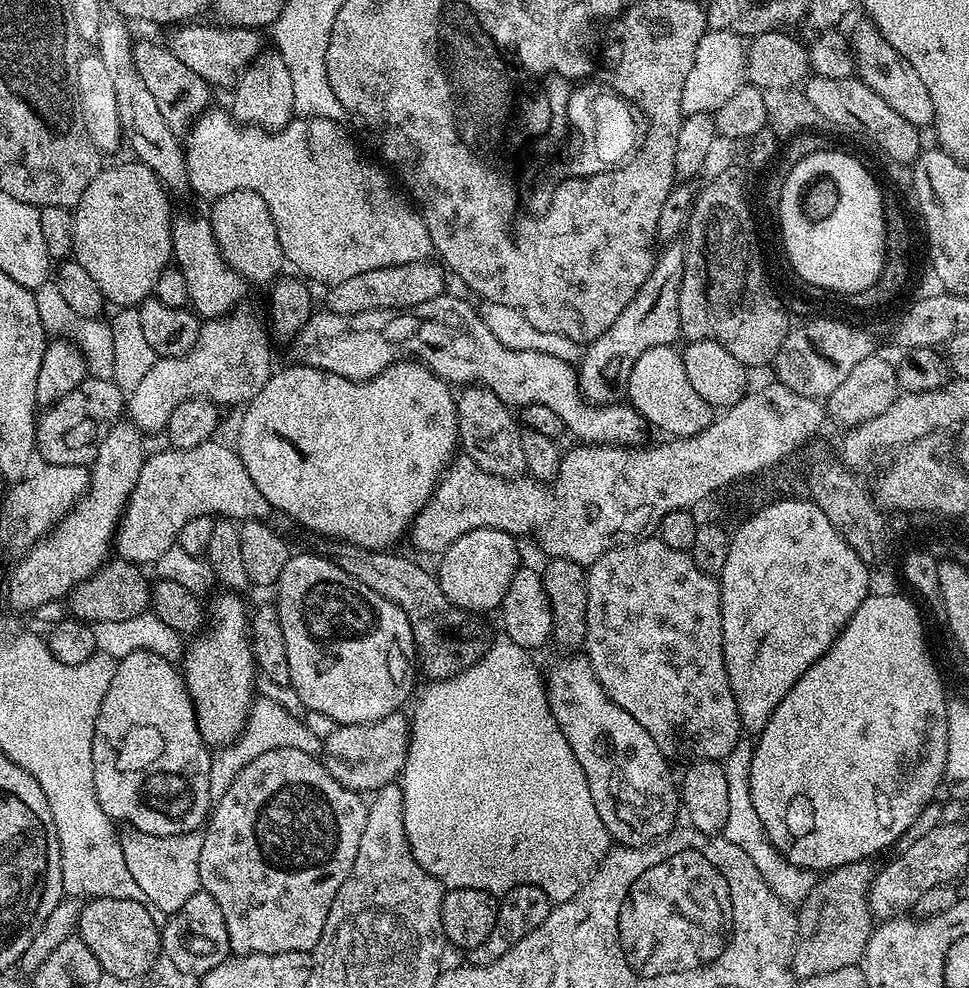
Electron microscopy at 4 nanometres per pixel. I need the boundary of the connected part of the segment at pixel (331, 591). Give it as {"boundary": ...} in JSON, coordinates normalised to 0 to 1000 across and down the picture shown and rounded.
{"boundary":[[[318,557],[305,559],[299,563],[295,573],[291,576],[288,590],[284,592],[283,599],[285,599],[283,610],[291,630],[291,646],[295,646],[295,666],[299,670],[299,696],[305,699],[307,706],[320,720],[327,721],[330,725],[340,725],[341,728],[347,729],[343,731],[348,734],[381,733],[414,720],[418,716],[416,713],[420,711],[421,703],[425,700],[425,691],[428,690],[429,684],[431,685],[431,660],[425,651],[423,630],[413,614],[407,609],[402,609],[394,601],[382,597],[382,593],[374,593],[374,589],[369,589],[364,583],[357,581],[357,577],[345,573],[335,563],[325,562]]]}

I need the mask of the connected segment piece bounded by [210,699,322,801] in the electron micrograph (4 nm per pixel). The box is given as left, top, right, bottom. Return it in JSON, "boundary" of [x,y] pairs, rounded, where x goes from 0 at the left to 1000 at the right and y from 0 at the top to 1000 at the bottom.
{"boundary":[[[265,707],[260,713],[254,728],[247,738],[246,744],[241,749],[232,753],[219,766],[219,778],[217,779],[217,804],[220,811],[229,808],[233,800],[237,800],[237,791],[262,771],[262,767],[275,763],[275,759],[312,759],[312,763],[326,765],[331,760],[332,749],[318,733],[313,733],[308,726],[301,721],[296,721],[291,714],[285,709]]]}

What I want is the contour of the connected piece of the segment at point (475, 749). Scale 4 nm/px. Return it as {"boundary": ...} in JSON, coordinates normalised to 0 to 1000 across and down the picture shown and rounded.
{"boundary":[[[509,647],[499,658],[499,664],[484,676],[471,684],[462,684],[459,688],[451,688],[441,693],[443,696],[433,709],[433,717],[438,721],[450,721],[450,745],[446,741],[429,740],[423,745],[421,770],[418,771],[415,782],[418,842],[425,857],[426,868],[444,886],[454,891],[459,900],[484,899],[519,905],[536,895],[550,895],[558,899],[567,911],[574,915],[583,915],[585,911],[593,909],[612,890],[613,884],[630,861],[630,847],[621,828],[617,828],[605,783],[601,775],[596,775],[596,767],[592,767],[592,759],[588,759],[588,751],[584,751],[584,743],[580,743],[568,719],[563,688],[549,669],[550,661],[535,654],[529,648],[515,647]]]}

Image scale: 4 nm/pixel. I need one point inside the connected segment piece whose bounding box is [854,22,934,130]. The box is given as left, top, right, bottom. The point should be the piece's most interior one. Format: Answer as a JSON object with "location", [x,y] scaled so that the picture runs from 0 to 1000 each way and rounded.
{"location":[907,67]}

